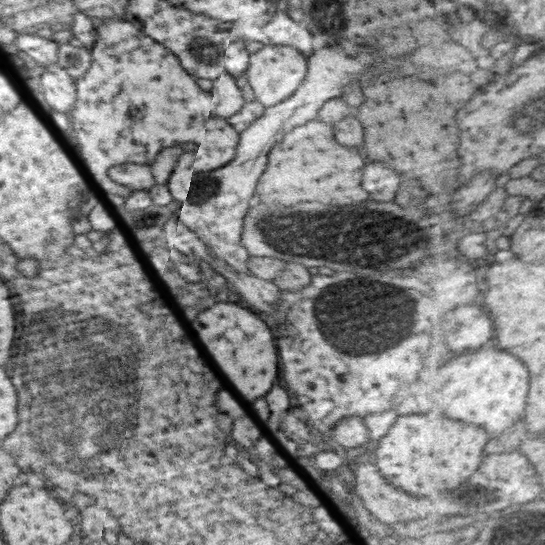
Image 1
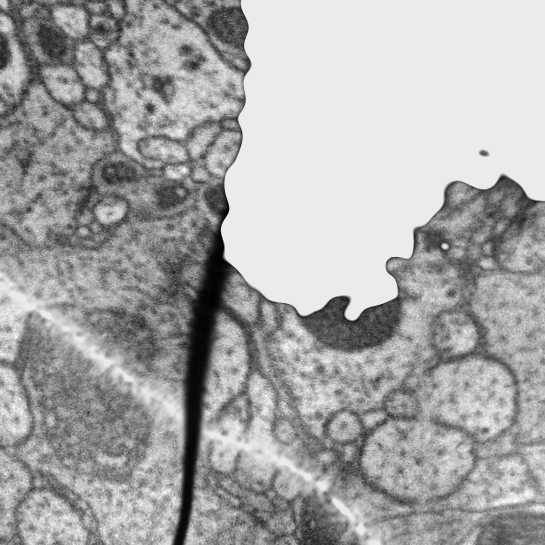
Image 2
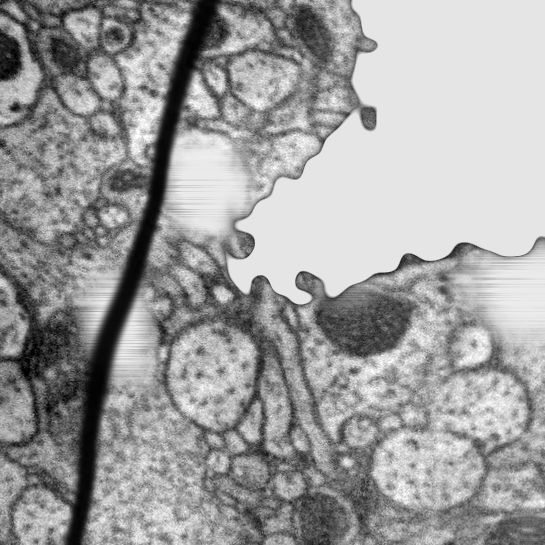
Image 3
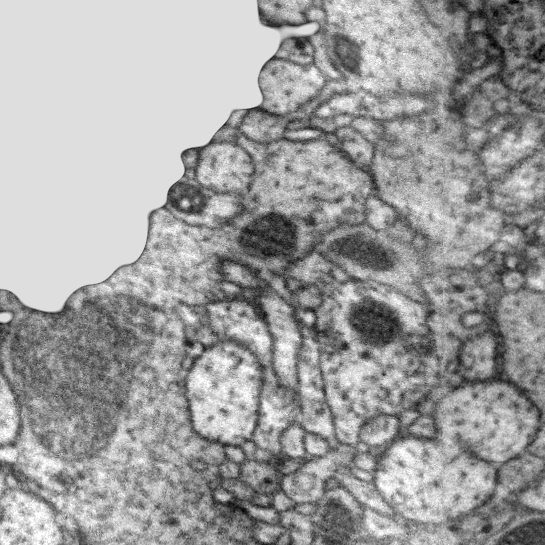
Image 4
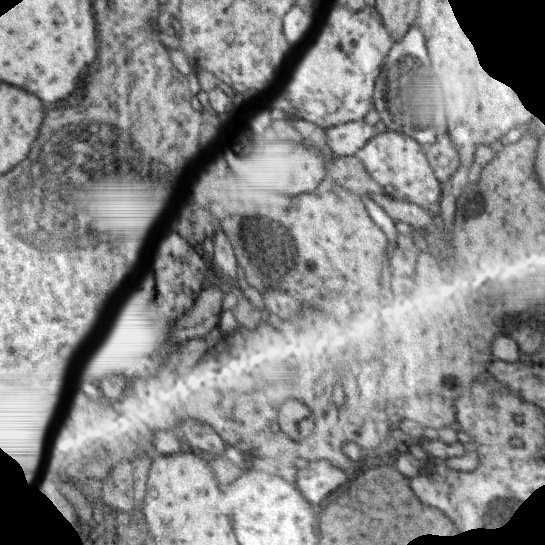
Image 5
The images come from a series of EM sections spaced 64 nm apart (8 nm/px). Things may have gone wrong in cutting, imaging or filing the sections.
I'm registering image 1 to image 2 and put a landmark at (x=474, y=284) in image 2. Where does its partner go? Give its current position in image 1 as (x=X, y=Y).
(x=490, y=280)

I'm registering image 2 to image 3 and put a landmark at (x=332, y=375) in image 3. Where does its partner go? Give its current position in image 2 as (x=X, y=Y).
(x=321, y=368)

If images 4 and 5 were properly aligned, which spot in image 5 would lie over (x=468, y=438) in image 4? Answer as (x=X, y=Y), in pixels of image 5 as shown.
(x=248, y=514)

